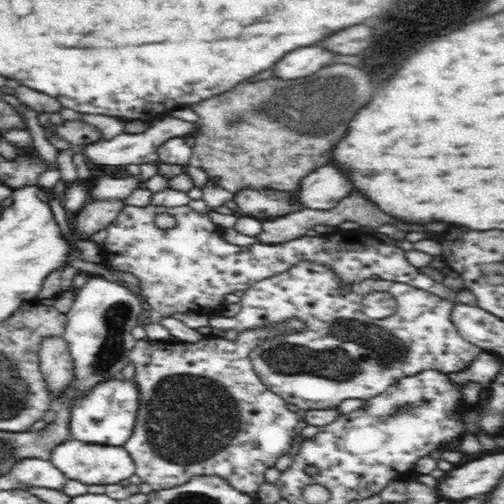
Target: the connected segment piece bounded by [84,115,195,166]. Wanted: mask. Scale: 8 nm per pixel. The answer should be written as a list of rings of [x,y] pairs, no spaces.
[[[166,115],[164,118],[149,123],[148,127],[140,133],[122,133],[110,140],[98,140],[95,143],[86,145],[84,149],[88,160],[94,164],[104,166],[126,166],[129,164],[154,163],[157,160],[157,148],[172,138],[187,138],[195,123],[187,122],[182,118]]]

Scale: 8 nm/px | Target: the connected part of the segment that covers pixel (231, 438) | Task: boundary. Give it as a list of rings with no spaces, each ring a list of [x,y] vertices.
[[[292,318],[287,322],[244,330],[234,342],[220,338],[195,342],[153,341],[148,337],[136,339],[129,357],[134,365],[133,378],[138,378],[140,397],[132,436],[121,446],[130,452],[134,474],[154,491],[184,485],[194,476],[218,476],[239,492],[254,495],[264,480],[264,470],[290,450],[294,436],[292,430],[300,418],[293,408],[288,410],[285,399],[268,390],[254,375],[248,354],[264,340],[304,328],[301,319]]]

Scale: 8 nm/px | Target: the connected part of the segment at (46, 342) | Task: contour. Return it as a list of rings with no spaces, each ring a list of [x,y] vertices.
[[[48,336],[40,342],[40,370],[48,383],[50,396],[57,404],[61,390],[72,380],[73,362],[66,339],[58,336]]]

